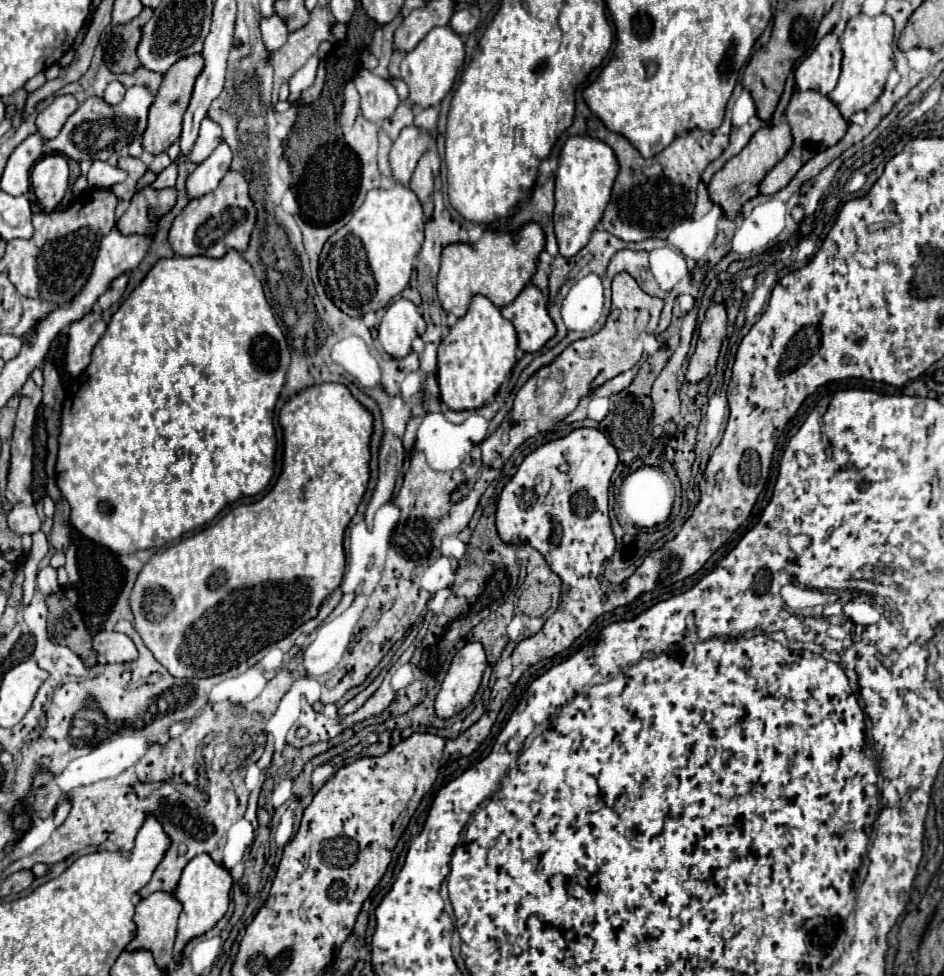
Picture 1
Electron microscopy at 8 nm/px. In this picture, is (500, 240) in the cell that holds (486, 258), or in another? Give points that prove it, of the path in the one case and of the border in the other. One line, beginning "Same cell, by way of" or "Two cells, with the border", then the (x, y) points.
Same cell, by way of (491, 247)

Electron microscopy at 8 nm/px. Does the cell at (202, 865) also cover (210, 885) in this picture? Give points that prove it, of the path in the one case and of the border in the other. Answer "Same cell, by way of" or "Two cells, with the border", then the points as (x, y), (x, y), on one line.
Same cell, by way of (203, 876)

